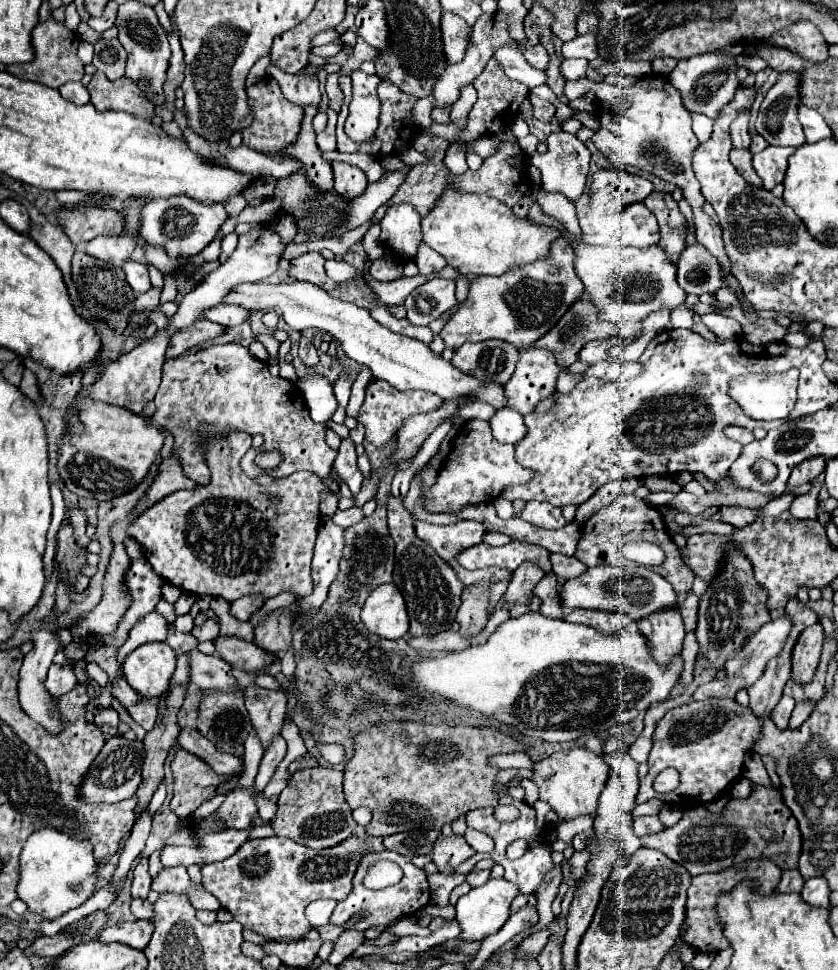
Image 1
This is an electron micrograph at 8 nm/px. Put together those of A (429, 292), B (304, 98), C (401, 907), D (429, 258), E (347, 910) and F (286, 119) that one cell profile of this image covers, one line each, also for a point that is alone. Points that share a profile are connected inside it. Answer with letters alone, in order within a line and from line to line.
A
B
C E
D
F

